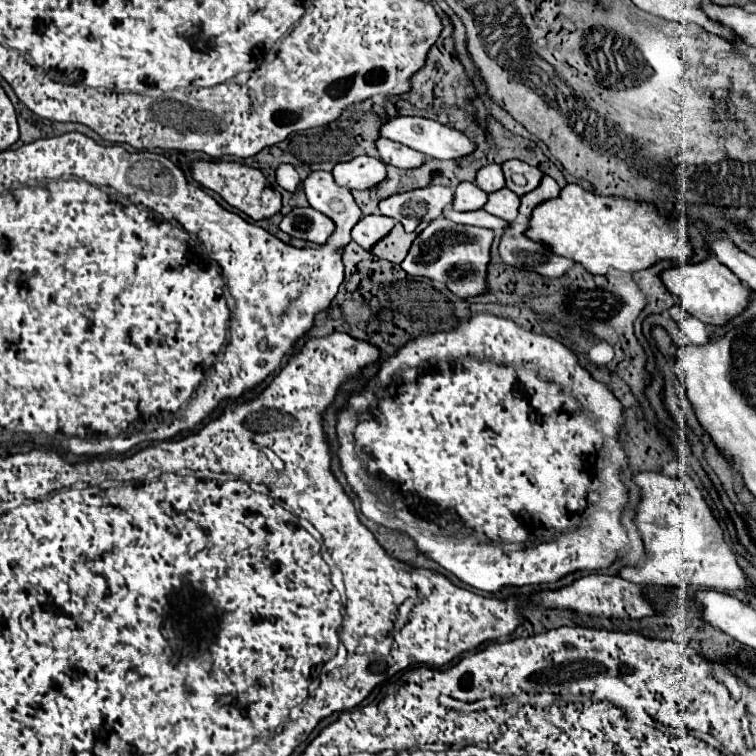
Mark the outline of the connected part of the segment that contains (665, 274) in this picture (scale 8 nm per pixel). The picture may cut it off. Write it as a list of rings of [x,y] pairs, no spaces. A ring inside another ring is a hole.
[[[709,255],[709,259],[703,259],[699,263],[665,269],[665,271],[661,271],[659,277],[671,293],[681,297],[681,305],[683,305],[685,313],[701,319],[703,323],[723,325],[731,317],[739,315],[749,303],[749,287],[745,287],[737,279],[737,275],[729,267],[719,263],[717,257],[713,257],[713,255]]]

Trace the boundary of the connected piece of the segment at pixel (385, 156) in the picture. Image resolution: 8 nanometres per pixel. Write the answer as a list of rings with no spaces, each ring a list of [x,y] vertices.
[[[377,139],[375,147],[379,151],[379,157],[385,163],[389,163],[393,167],[399,167],[399,169],[413,169],[413,167],[419,167],[425,161],[423,153],[419,153],[415,149],[409,149],[401,143],[393,143],[389,139]]]

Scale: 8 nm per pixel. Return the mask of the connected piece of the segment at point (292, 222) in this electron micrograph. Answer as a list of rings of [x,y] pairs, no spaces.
[[[295,207],[283,217],[279,227],[291,237],[307,239],[319,245],[327,243],[327,237],[335,231],[335,223],[327,215],[317,213],[313,207]]]

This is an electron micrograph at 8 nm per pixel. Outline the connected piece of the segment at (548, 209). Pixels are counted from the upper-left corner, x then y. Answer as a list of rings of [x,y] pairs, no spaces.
[[[565,185],[553,201],[539,203],[531,217],[525,237],[543,243],[551,253],[583,265],[589,273],[605,275],[611,269],[633,273],[647,269],[659,259],[685,263],[691,259],[687,231],[679,231],[655,211],[653,205],[639,205],[621,197],[599,197],[579,185]]]

